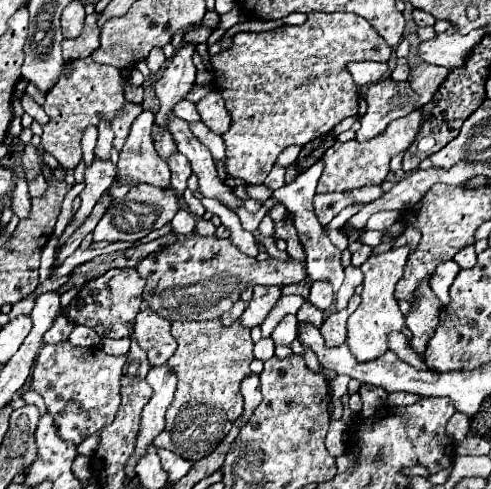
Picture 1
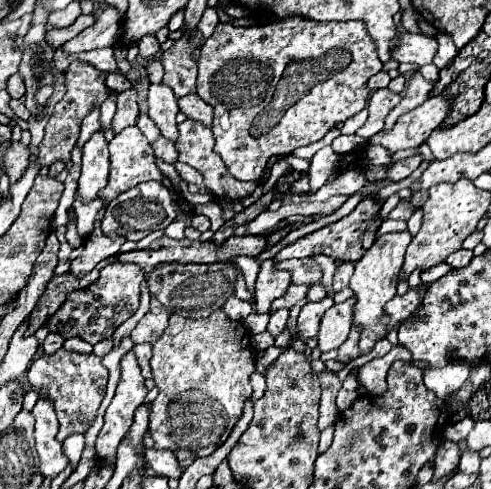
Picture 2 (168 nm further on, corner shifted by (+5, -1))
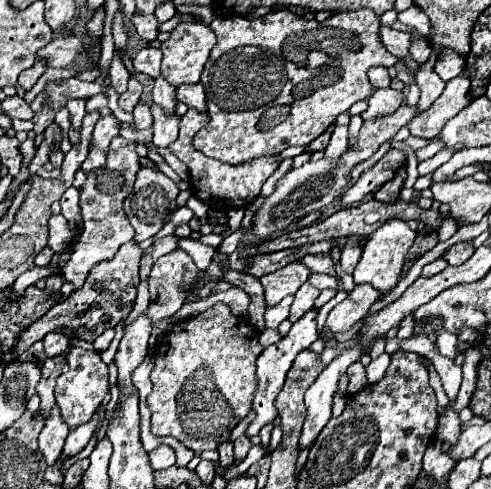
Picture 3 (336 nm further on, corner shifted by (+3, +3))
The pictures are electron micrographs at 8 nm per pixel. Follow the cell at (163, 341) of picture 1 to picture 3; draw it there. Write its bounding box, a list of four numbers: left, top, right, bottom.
[147,248,199,324]

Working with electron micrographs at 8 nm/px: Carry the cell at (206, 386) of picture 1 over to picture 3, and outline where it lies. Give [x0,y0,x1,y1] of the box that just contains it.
[147,302,261,454]

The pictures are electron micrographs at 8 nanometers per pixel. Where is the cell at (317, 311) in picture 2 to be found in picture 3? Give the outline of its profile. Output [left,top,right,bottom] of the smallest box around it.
[245,308,319,436]

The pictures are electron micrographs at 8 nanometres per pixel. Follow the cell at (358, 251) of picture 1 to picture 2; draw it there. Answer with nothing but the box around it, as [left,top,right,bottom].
[273,196,383,262]

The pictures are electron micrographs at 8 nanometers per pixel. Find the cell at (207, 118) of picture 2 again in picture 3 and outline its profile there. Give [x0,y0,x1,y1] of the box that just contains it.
[177,84,207,112]

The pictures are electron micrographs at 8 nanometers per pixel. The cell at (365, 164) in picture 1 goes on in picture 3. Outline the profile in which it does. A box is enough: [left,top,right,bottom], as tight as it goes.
[409,74,471,140]

